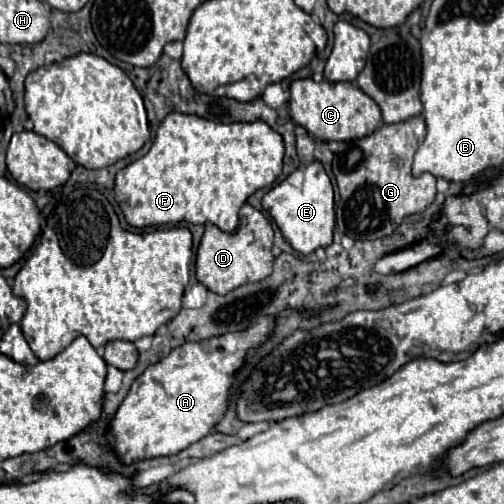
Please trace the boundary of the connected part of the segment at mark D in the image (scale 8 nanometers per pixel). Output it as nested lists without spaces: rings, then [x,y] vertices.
[[[244,204],[240,208],[238,230],[234,230],[230,234],[208,224],[206,232],[200,240],[198,252],[196,252],[198,282],[216,294],[228,294],[230,290],[234,290],[242,284],[264,280],[268,274],[272,274],[272,262],[274,262],[272,236],[274,236],[274,232],[272,232],[270,222],[250,204]]]

